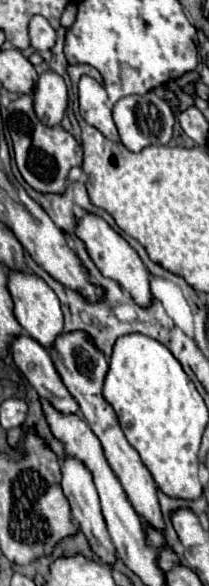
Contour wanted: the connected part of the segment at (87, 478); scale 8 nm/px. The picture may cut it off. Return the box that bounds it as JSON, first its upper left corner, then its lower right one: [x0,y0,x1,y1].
[62,458,116,566]

